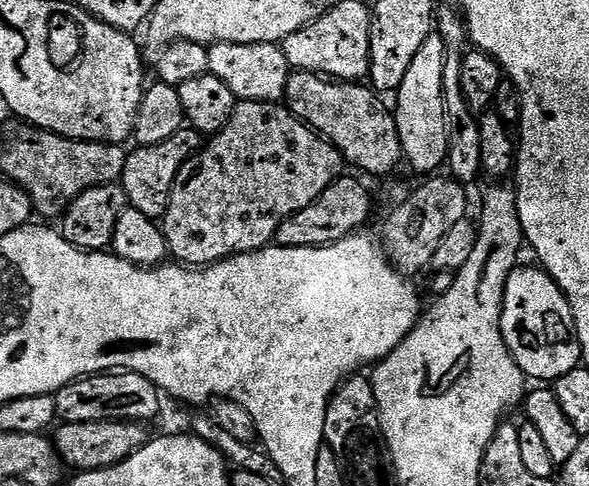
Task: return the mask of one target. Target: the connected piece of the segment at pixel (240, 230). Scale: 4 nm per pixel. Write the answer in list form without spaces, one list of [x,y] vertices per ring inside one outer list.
[[[240,101],[229,124],[225,124],[225,128],[208,142],[211,143],[208,146],[206,143],[195,157],[184,164],[181,172],[177,172],[167,211],[161,219],[168,255],[188,268],[211,266],[234,254],[247,254],[272,245],[277,228],[281,228],[283,221],[313,204],[313,200],[333,185],[345,169],[338,148],[299,121],[286,105],[273,102]]]

